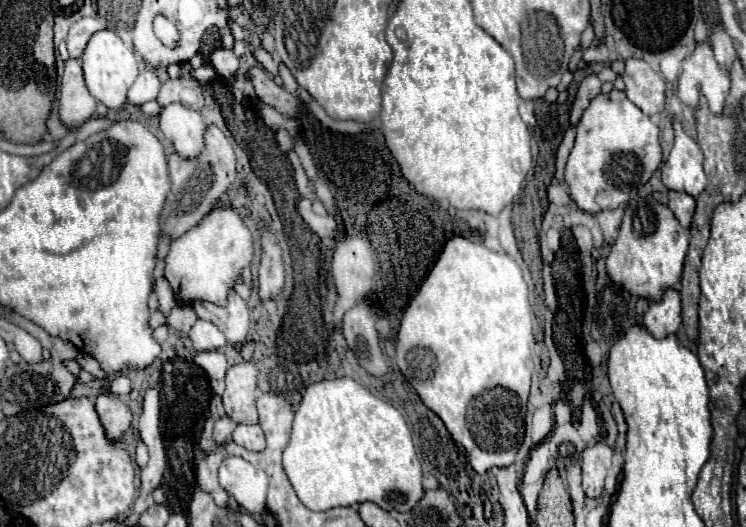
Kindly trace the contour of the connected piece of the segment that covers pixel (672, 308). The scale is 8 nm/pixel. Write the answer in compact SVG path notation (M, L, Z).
M666 290L662 302L650 302L650 310L644 314L644 328L656 338L672 336L680 324L680 296L676 290Z

